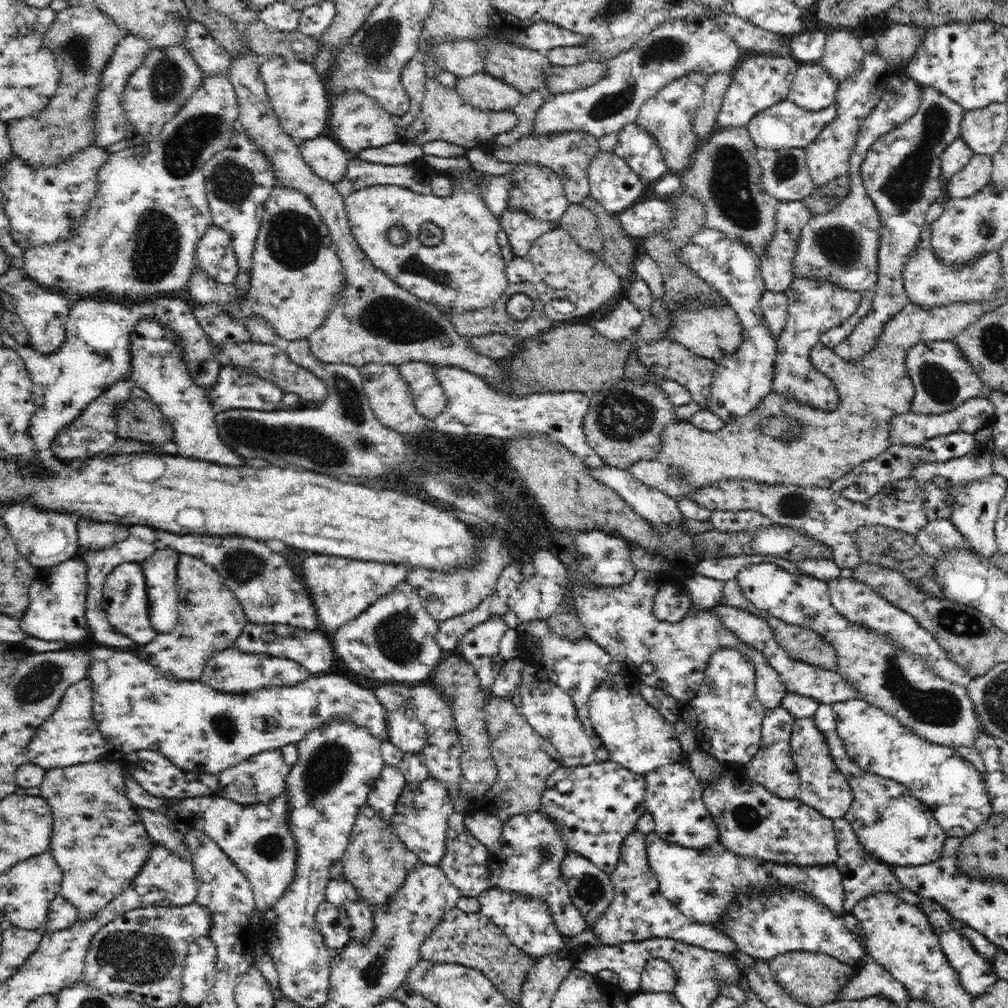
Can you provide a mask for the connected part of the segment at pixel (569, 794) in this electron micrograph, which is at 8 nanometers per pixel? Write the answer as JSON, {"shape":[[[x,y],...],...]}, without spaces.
{"shape":[[[610,760],[592,762],[588,766],[573,769],[559,769],[548,776],[538,811],[548,815],[560,827],[561,838],[567,851],[573,851],[588,858],[599,870],[611,875],[620,861],[622,842],[630,832],[636,831],[638,818],[647,812],[644,804],[645,782],[645,775],[633,773]]]}

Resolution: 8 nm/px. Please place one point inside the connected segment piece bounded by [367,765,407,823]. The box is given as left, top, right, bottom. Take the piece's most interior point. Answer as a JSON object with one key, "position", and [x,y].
{"position":[383,797]}

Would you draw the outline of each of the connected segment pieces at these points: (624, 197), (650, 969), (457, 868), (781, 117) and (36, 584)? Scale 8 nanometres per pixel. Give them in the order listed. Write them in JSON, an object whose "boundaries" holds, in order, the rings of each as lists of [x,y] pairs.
{"boundaries":[[[[600,151],[591,160],[588,168],[588,182],[591,196],[594,197],[609,213],[621,213],[634,205],[642,196],[641,178],[630,169],[619,152]]],[[[649,958],[641,975],[640,991],[673,992],[677,975],[668,961],[660,958]]],[[[452,812],[448,816],[449,827],[446,834],[446,852],[444,858],[440,860],[439,868],[448,877],[458,890],[460,890],[460,897],[478,898],[482,892],[488,890],[490,886],[489,879],[489,851],[482,845],[464,825],[464,815],[459,812]]],[[[786,99],[756,114],[748,122],[748,134],[750,134],[750,138],[754,140],[756,146],[765,149],[778,150],[784,147],[803,149],[816,140],[822,129],[836,118],[836,113],[835,102],[832,102],[826,108],[811,111],[794,104],[790,99]]],[[[80,556],[60,564],[39,568],[28,590],[29,604],[19,619],[20,628],[26,634],[40,640],[66,642],[73,647],[90,644],[90,630],[86,616],[87,564]]]]}

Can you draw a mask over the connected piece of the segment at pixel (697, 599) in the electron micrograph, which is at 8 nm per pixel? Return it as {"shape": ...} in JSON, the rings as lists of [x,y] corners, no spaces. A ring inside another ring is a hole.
{"shape":[[[696,573],[694,576],[683,579],[681,585],[688,592],[691,605],[701,611],[719,604],[724,581],[711,579]]]}

